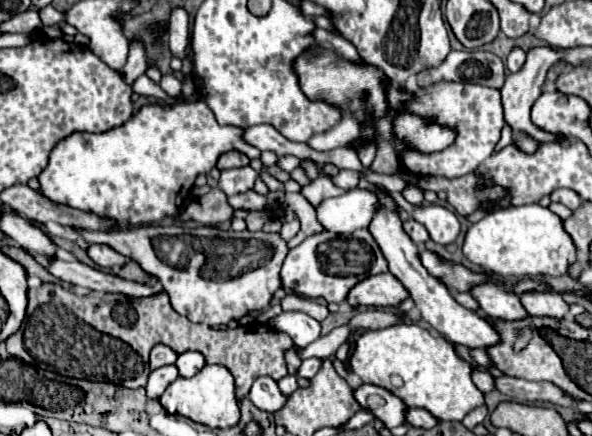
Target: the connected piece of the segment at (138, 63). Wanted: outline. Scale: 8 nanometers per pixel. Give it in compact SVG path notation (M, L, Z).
M131 40L129 42L129 60L125 64L125 68L121 70L121 74L125 76L125 80L129 80L129 84L133 84L133 80L137 76L141 76L147 68L147 54L145 54L145 44L141 40Z

